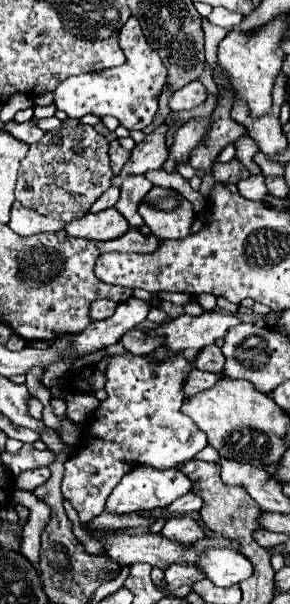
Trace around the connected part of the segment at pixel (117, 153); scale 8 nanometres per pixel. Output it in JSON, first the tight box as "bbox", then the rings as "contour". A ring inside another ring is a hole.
{"bbox":[109,141,129,175],"contour":[[[111,141],[111,149],[109,149],[109,157],[111,157],[111,167],[113,167],[113,173],[119,175],[121,167],[125,165],[125,161],[129,159],[129,151],[125,151],[117,141]]]}

